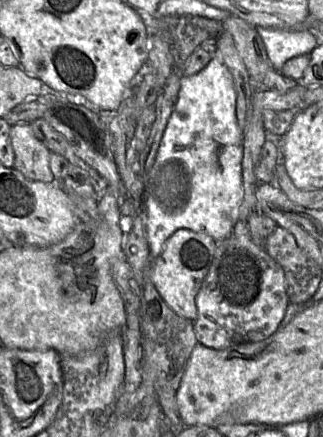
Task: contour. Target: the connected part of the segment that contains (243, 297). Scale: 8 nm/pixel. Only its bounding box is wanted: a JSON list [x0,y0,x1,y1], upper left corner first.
[193,234,288,350]

